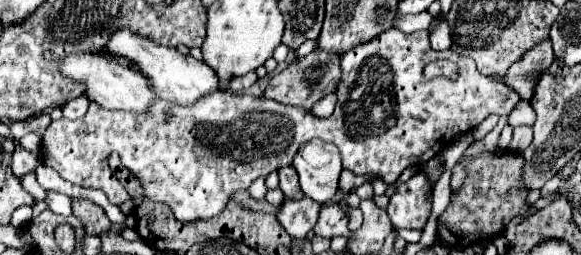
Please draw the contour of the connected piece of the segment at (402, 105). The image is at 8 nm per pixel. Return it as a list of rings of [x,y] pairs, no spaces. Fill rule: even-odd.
[[[387,29],[369,43],[361,43],[345,51],[341,55],[341,63],[343,75],[341,87],[337,89],[339,101],[329,119],[319,119],[301,107],[281,105],[267,97],[231,93],[229,89],[217,91],[217,95],[209,95],[209,99],[203,99],[193,107],[179,107],[169,101],[157,99],[143,115],[109,111],[91,101],[89,111],[83,119],[67,121],[65,117],[61,117],[59,121],[51,121],[41,143],[43,163],[55,169],[65,181],[81,187],[101,189],[113,205],[121,205],[129,201],[131,195],[121,183],[117,183],[117,177],[107,165],[107,157],[117,151],[123,167],[127,167],[141,181],[143,195],[147,199],[153,199],[155,203],[167,203],[181,221],[197,221],[217,217],[227,207],[227,203],[239,193],[247,191],[249,183],[253,183],[257,177],[265,177],[279,167],[291,165],[297,149],[311,139],[321,139],[337,145],[343,167],[353,171],[355,175],[379,175],[387,185],[393,185],[403,169],[425,163],[443,147],[447,147],[459,133],[475,129],[489,113],[509,115],[521,101],[521,97],[503,81],[481,75],[473,59],[457,55],[453,51],[433,51],[429,47],[429,31],[405,35],[397,29]],[[435,59],[451,59],[459,67],[457,79],[425,79],[423,69],[429,61]]]

